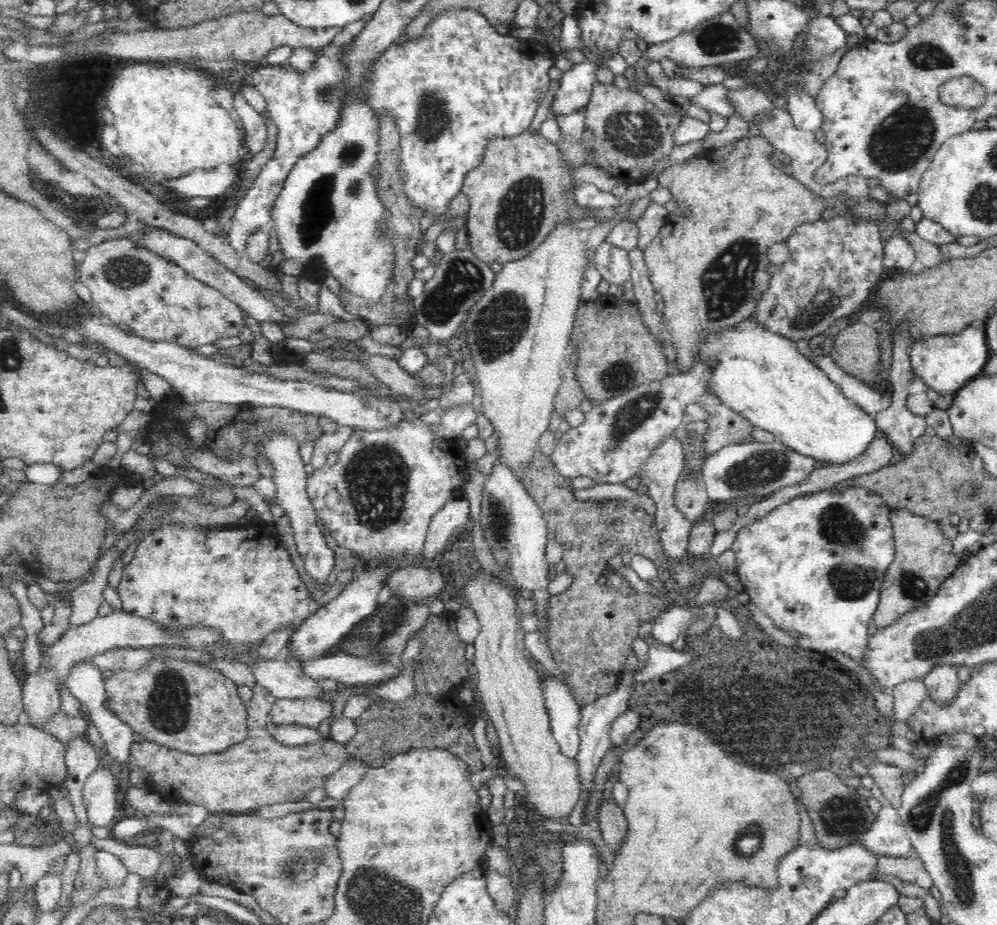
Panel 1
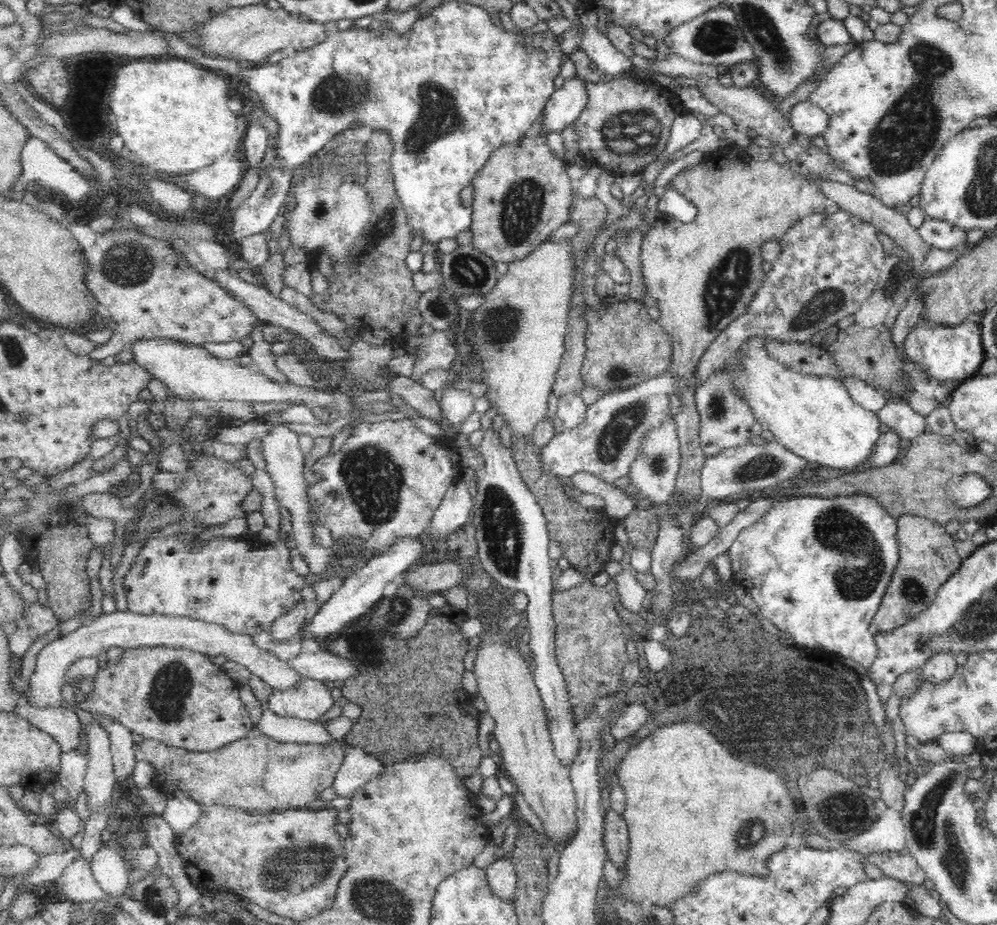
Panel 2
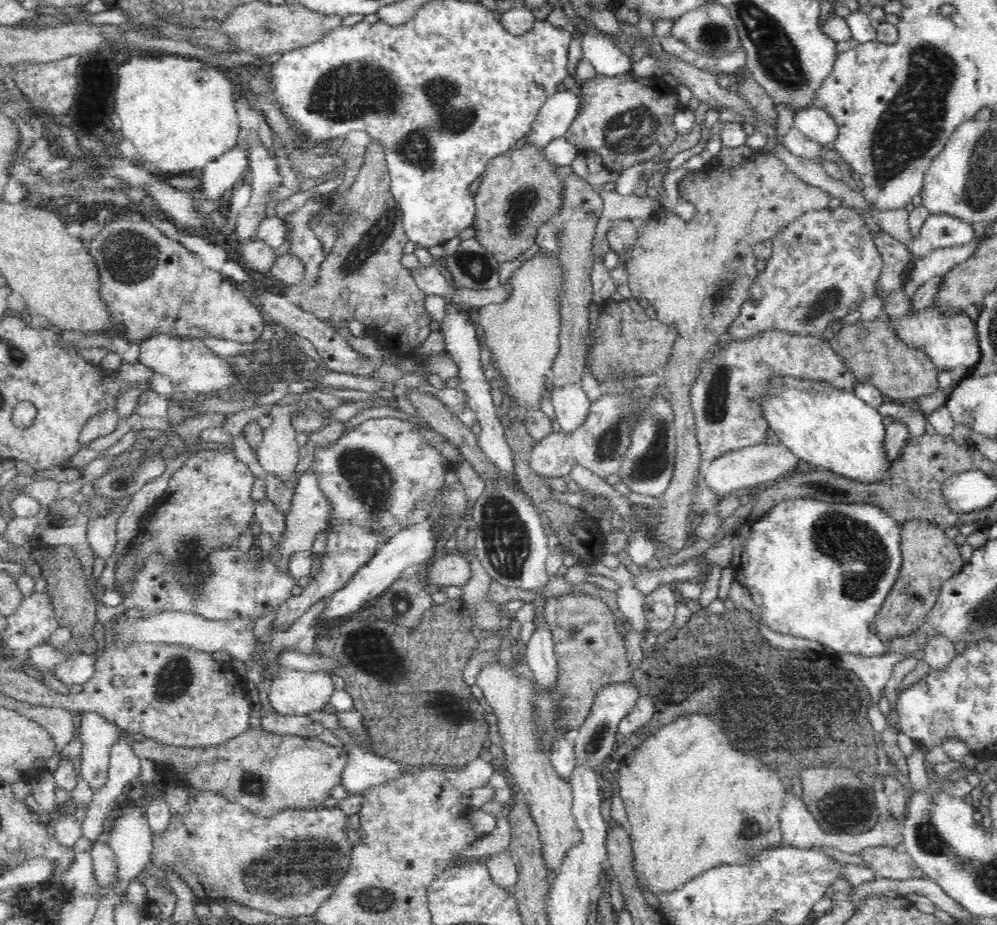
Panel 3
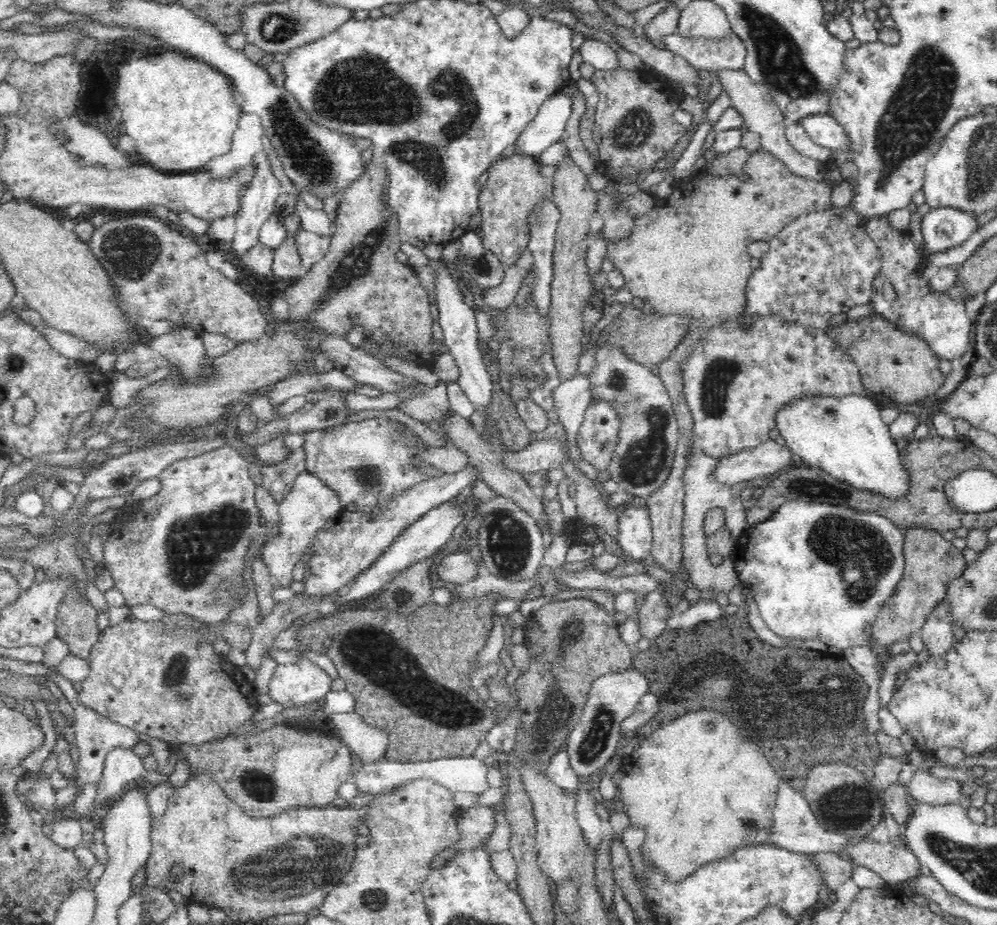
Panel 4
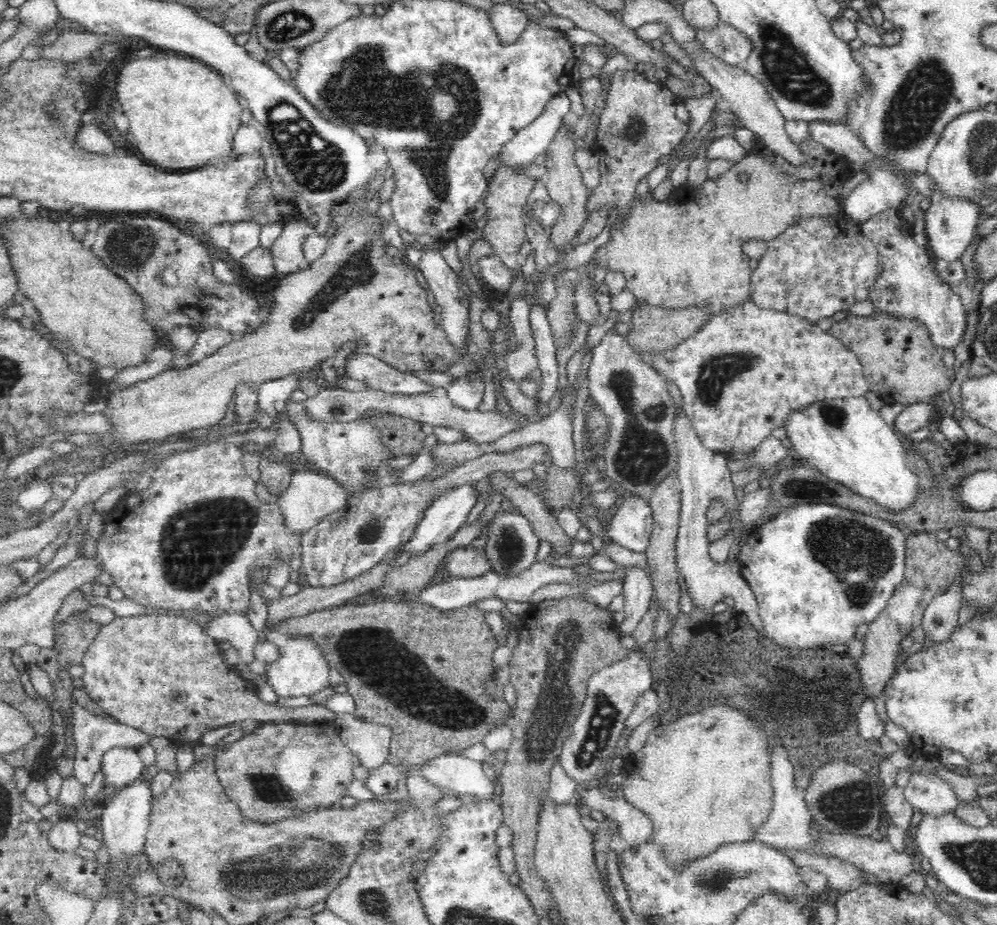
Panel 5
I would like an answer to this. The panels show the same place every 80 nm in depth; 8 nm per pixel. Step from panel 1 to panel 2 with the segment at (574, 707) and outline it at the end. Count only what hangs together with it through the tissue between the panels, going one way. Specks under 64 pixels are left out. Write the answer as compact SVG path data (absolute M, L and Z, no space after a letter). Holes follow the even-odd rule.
M493 429L484 434L484 439L479 447L479 452L485 460L484 472L480 474L479 486L475 496L474 521L476 529L478 552L477 558L482 561L482 566L488 574L493 576L496 587L506 588L512 591L522 590L529 598L527 607L527 623L530 625L530 649L534 655L533 662L536 663L534 679L538 686L541 700L549 719L549 731L554 743L554 753L562 761L562 765L572 767L576 756L579 754L579 738L574 735L577 727L573 710L568 695L568 686L565 682L562 669L555 660L555 633L556 624L552 615L552 567L548 557L549 530L547 520L542 507L537 503L536 497L530 492L526 483L522 480L518 465L513 457L513 450L500 446L500 438Z

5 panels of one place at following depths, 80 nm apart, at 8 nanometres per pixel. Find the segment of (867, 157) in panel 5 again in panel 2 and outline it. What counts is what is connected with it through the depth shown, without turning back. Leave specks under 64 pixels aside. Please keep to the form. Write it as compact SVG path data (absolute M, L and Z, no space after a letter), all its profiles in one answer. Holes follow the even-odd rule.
M810 98L798 100L789 113L794 131L812 138L813 141L828 129L828 115L819 106L814 105Z

